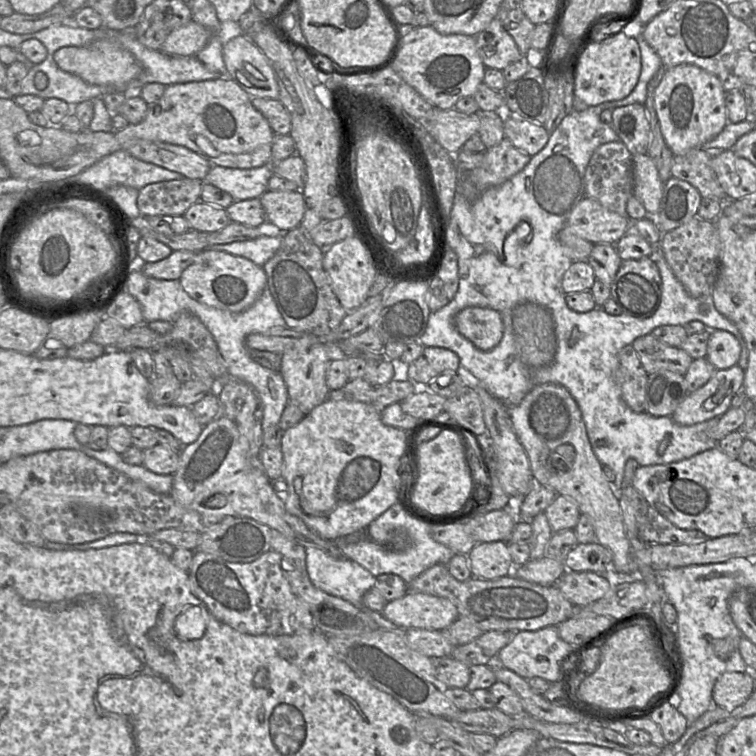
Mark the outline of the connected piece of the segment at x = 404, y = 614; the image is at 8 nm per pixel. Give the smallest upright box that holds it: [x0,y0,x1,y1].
[382,593,459,631]

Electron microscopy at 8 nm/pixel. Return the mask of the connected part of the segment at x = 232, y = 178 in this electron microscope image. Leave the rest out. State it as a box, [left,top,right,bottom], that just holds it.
[203,164,273,201]

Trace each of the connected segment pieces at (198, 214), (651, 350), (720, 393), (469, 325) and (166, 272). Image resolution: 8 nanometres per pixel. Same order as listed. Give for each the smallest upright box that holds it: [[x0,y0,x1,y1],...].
[[183,201,231,233],[632,333,694,376],[671,364,745,426],[454,307,504,351],[141,250,197,280]]

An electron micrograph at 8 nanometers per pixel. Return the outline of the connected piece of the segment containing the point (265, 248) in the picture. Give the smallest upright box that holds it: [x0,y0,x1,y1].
[206,235,283,267]

